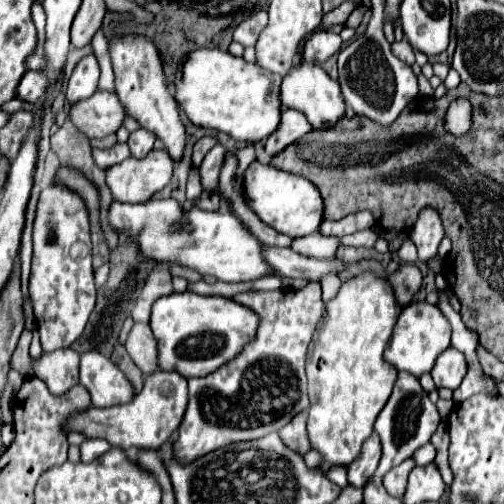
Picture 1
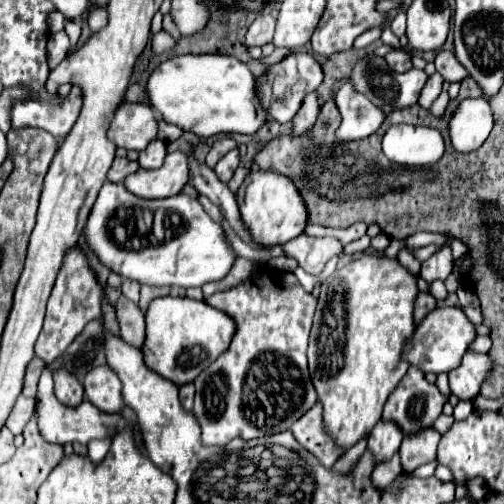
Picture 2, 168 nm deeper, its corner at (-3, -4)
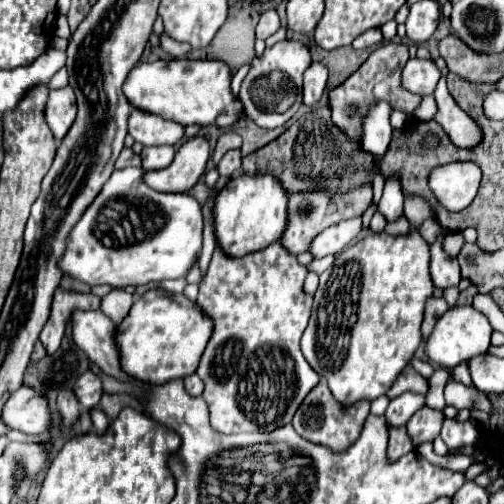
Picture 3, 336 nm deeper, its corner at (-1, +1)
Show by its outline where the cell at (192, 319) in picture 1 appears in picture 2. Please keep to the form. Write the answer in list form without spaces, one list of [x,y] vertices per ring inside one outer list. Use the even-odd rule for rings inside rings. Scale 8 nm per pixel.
[[[157,297],[149,303],[145,313],[147,321],[147,335],[143,357],[147,367],[153,367],[155,373],[163,375],[165,379],[183,385],[191,383],[201,371],[205,371],[219,355],[223,355],[231,339],[237,331],[235,321],[211,307],[207,301],[195,301],[189,297]]]

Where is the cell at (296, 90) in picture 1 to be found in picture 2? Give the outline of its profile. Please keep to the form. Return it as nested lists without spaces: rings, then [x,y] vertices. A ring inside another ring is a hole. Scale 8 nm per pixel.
[[[291,53],[289,57],[285,57],[281,63],[271,65],[267,69],[267,73],[263,77],[257,79],[257,87],[259,87],[259,101],[263,103],[263,107],[267,109],[267,113],[271,115],[271,119],[279,121],[279,123],[287,123],[295,117],[295,113],[299,111],[303,99],[317,91],[317,87],[323,83],[323,69],[317,63],[317,59],[309,53]]]

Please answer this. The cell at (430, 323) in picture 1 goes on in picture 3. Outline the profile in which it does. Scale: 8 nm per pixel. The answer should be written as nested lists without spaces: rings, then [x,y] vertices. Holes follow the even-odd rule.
[[[457,306],[457,308],[447,310],[437,320],[431,338],[425,342],[425,352],[433,362],[453,368],[467,358],[485,354],[491,346],[491,332],[493,332],[493,328],[491,328],[489,320],[479,310],[475,310],[473,306]]]

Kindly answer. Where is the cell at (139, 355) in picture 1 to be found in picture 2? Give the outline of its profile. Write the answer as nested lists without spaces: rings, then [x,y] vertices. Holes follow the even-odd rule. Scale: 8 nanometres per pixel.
[[[123,295],[117,301],[117,319],[121,327],[121,337],[125,343],[131,343],[137,349],[143,349],[145,343],[145,315],[143,311],[125,299]]]

